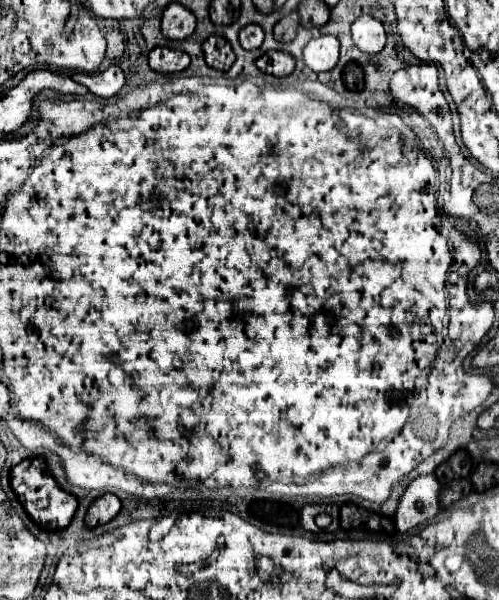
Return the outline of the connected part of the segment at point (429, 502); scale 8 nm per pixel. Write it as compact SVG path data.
M421 475L409 483L399 499L395 523L401 533L433 519L439 511L439 483L433 475Z

